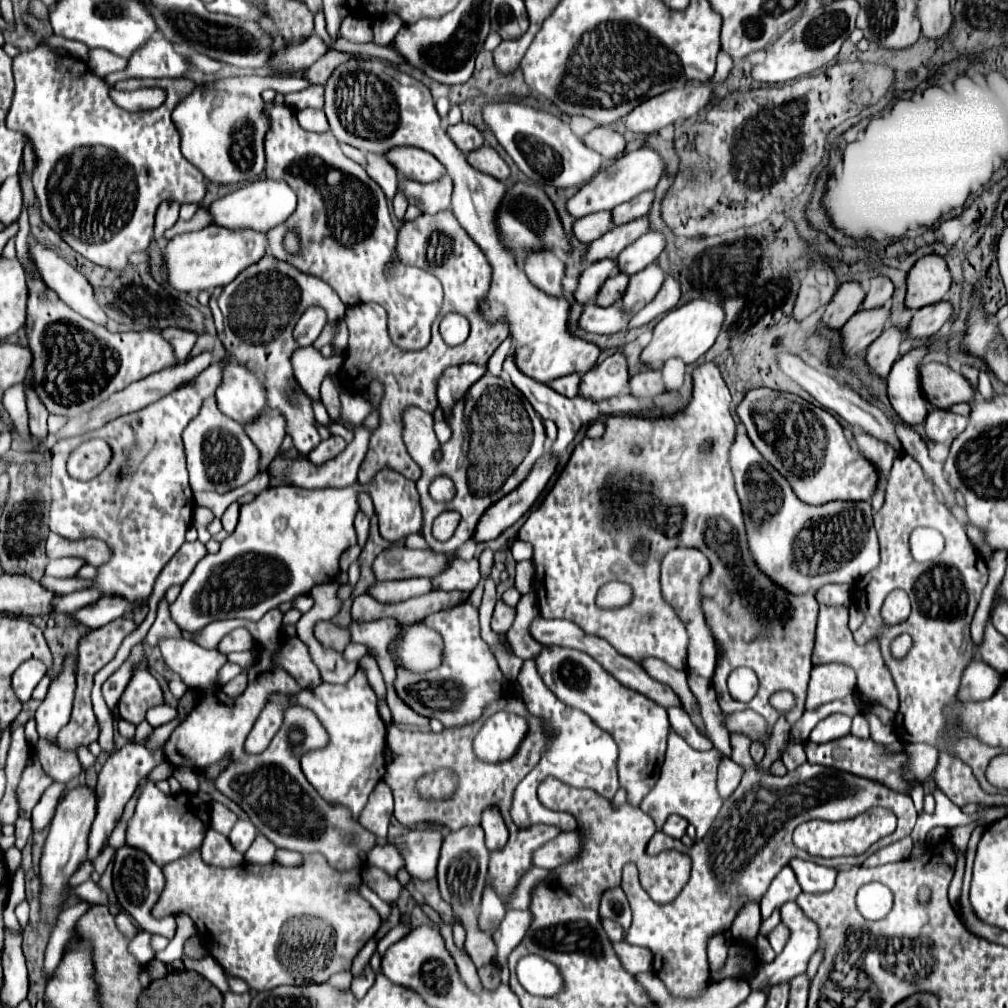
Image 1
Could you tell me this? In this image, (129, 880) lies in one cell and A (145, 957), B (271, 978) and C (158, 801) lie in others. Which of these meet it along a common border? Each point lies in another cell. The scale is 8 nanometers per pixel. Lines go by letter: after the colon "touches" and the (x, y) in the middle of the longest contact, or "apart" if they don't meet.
A: touches (145, 930)
B: touches (159, 896)
C: touches (145, 854)

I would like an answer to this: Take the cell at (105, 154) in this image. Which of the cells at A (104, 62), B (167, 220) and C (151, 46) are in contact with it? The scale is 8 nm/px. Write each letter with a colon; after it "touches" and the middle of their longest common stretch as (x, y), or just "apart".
A: touches (93, 71)
B: touches (157, 209)
C: touches (152, 77)

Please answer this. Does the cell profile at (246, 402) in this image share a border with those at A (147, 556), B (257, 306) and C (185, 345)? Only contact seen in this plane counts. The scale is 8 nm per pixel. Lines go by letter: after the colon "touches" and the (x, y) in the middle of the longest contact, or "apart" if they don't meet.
A: touches (220, 380)
B: touches (252, 373)
C: apart

